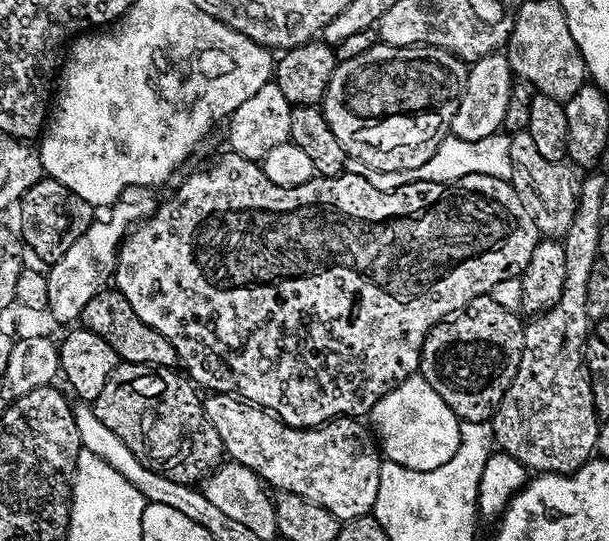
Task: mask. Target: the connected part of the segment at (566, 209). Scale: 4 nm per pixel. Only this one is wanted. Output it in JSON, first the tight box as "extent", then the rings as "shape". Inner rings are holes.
{"extent":[510,131,581,239],"shape":[[[527,131],[510,136],[510,157],[513,177],[521,180],[520,188],[530,189],[534,199],[537,200],[535,216],[538,234],[549,239],[564,239],[575,219],[577,200],[581,194],[578,170],[565,161],[546,159],[536,149],[535,142],[531,140],[531,135]]]}

